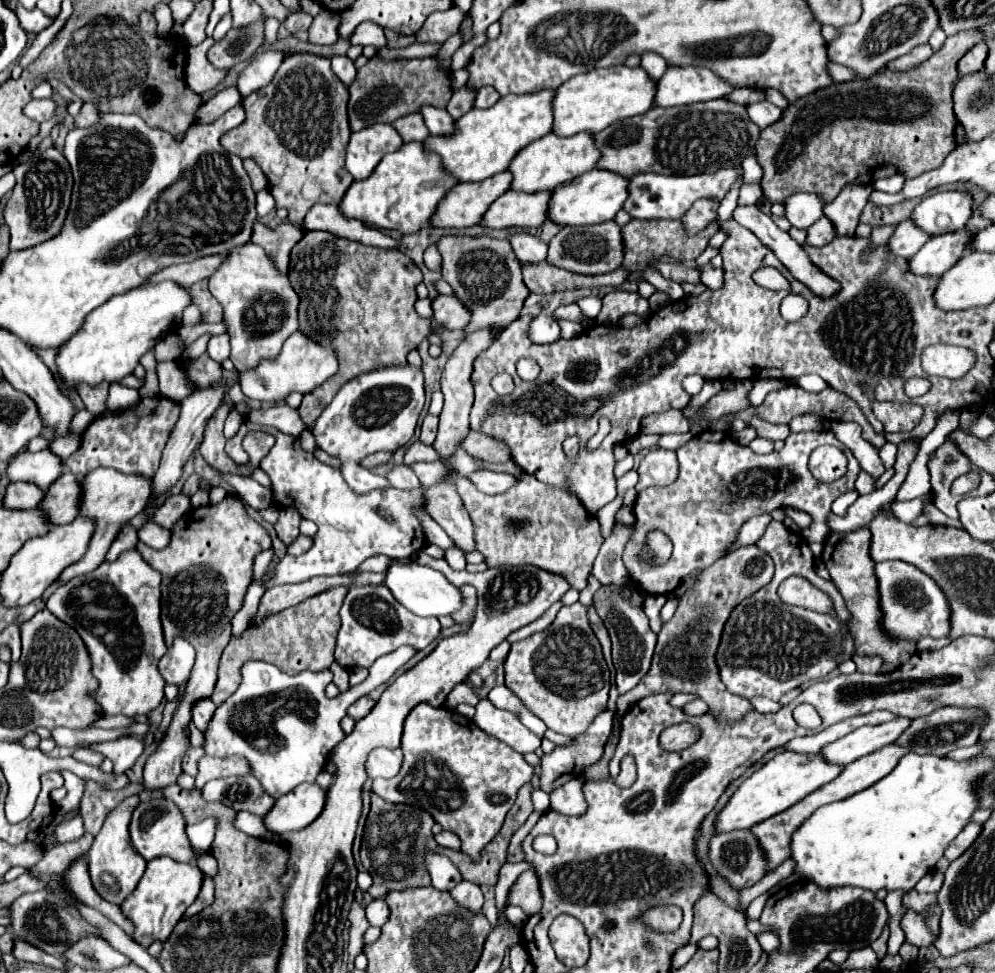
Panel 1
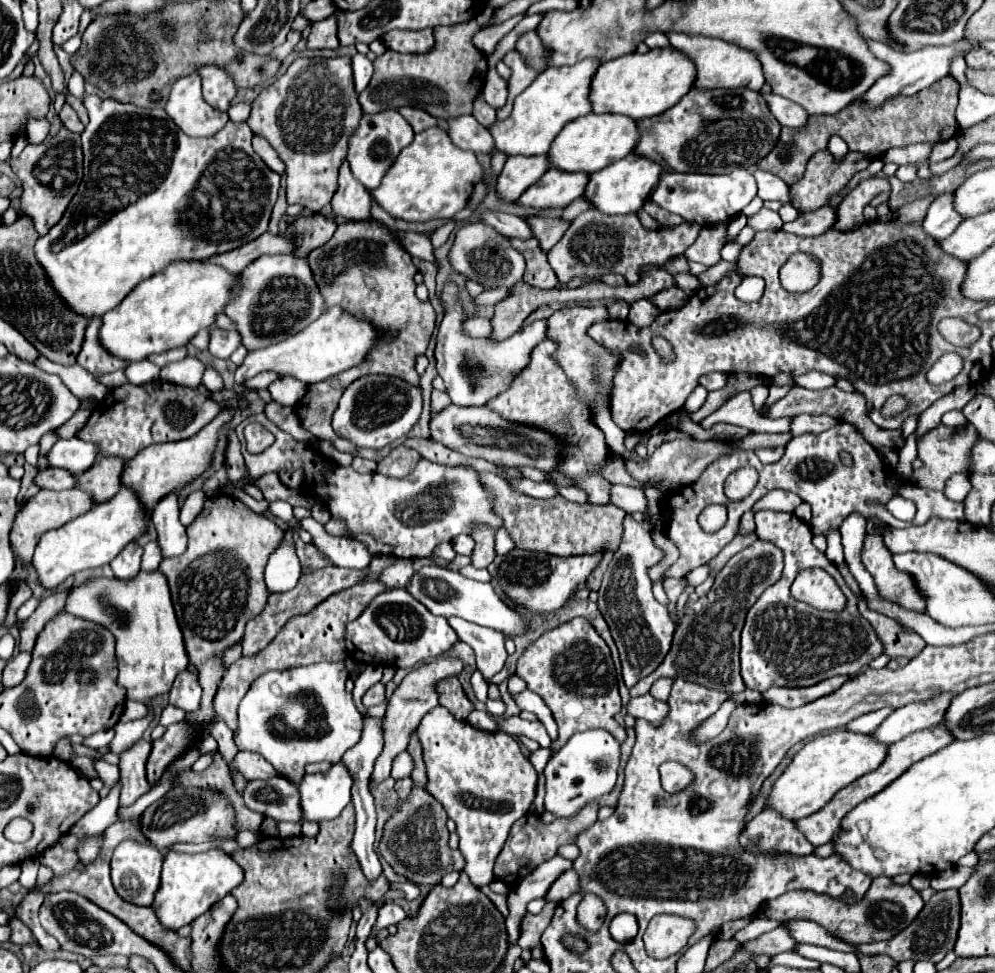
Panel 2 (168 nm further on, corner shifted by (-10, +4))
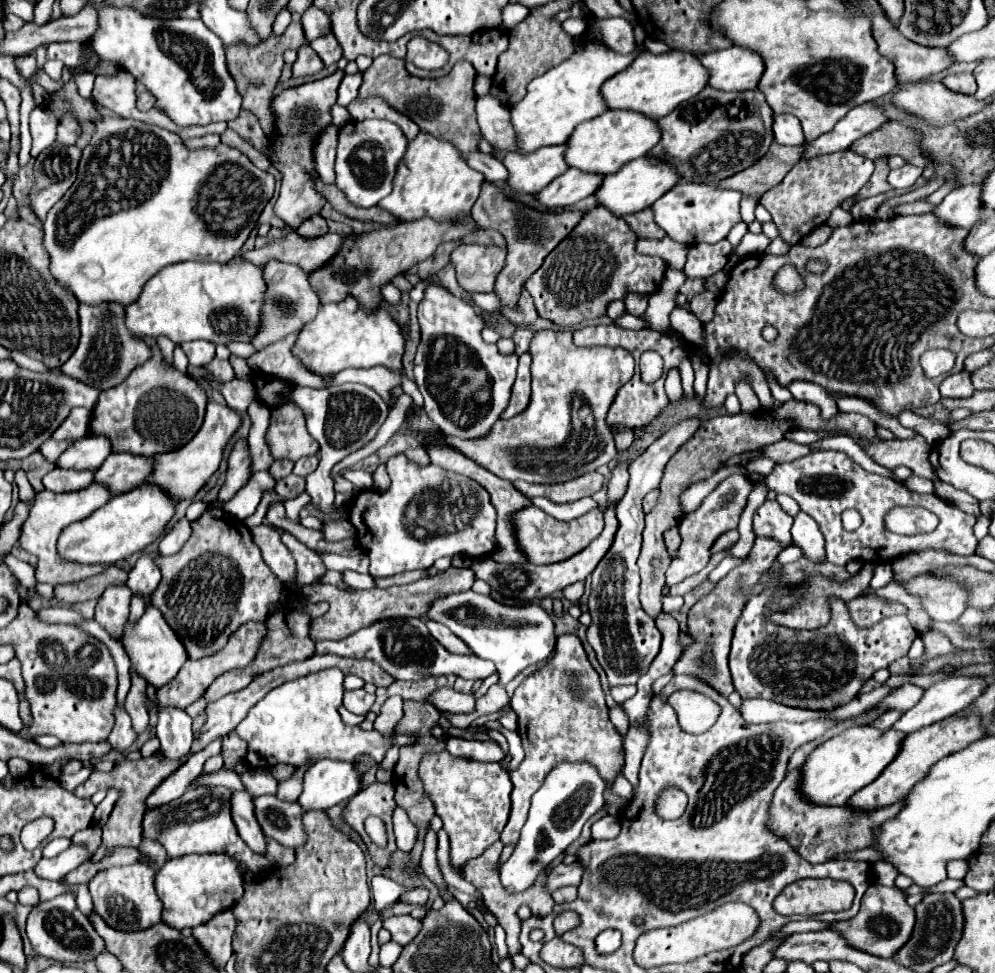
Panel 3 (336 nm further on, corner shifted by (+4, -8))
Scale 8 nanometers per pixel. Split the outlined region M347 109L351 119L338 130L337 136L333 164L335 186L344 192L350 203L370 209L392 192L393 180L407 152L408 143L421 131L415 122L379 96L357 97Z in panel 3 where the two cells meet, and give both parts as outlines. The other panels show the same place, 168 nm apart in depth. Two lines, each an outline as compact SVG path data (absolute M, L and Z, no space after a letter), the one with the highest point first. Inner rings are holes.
M379 96L357 97L348 104L347 109L352 120L383 119L397 124L409 141L414 140L417 134L421 132L415 122L398 112L396 108L388 104L388 101Z
M383 119L352 120L338 130L336 159L333 164L335 186L344 192L348 201L359 208L370 209L389 196L393 189L393 180L399 168L400 161L407 152L409 140L397 124Z

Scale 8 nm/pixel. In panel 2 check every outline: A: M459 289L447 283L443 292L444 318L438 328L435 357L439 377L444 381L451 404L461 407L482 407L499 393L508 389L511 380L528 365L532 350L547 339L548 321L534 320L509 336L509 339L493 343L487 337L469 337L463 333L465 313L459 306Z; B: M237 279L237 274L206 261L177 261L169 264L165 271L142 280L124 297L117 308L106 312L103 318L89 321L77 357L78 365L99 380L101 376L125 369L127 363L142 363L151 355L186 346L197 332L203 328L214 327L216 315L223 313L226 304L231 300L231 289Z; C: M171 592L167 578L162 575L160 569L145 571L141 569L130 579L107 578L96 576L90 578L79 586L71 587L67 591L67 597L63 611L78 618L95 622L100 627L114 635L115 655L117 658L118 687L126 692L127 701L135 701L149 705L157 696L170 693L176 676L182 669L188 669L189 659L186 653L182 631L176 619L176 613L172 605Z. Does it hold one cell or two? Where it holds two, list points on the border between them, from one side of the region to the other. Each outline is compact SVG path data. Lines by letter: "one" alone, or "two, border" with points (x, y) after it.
A: one
B: two, border (101, 319), (97, 333), (98, 344), (109, 354), (120, 358), (126, 363)
C: one

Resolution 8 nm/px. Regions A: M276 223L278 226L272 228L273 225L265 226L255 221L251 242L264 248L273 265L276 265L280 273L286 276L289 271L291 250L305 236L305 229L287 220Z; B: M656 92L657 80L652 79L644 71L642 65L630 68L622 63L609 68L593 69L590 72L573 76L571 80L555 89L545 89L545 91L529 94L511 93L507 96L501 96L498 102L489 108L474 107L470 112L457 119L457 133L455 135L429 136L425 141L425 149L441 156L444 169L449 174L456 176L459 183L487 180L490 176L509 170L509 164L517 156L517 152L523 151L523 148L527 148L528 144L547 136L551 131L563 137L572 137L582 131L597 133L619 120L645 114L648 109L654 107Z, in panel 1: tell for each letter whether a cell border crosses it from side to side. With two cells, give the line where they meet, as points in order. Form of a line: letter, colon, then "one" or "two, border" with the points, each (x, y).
A: one
B: two, border (555, 89), (551, 100), (554, 121), (552, 125), (553, 130)

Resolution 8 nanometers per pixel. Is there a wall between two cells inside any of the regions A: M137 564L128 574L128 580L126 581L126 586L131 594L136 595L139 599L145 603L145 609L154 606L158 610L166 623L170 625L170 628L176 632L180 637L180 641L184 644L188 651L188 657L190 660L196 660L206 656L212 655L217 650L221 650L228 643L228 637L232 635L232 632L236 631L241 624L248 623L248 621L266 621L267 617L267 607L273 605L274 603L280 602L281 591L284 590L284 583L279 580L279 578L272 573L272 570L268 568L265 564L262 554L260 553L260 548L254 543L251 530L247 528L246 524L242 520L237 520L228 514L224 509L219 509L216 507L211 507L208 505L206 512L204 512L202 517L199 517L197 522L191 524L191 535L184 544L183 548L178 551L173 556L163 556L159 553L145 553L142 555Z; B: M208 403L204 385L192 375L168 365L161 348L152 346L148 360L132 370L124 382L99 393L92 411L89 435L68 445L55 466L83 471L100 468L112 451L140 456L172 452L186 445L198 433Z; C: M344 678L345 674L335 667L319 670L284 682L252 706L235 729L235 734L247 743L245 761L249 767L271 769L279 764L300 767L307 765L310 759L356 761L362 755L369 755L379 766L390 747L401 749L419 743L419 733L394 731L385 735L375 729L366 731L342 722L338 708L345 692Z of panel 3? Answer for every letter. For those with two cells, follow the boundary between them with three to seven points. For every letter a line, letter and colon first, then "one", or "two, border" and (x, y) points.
A: two, border (158, 554), (152, 562), (159, 570), (160, 578), (150, 598), (151, 605)
B: two, border (90, 432), (104, 433), (109, 438), (113, 450)
C: one

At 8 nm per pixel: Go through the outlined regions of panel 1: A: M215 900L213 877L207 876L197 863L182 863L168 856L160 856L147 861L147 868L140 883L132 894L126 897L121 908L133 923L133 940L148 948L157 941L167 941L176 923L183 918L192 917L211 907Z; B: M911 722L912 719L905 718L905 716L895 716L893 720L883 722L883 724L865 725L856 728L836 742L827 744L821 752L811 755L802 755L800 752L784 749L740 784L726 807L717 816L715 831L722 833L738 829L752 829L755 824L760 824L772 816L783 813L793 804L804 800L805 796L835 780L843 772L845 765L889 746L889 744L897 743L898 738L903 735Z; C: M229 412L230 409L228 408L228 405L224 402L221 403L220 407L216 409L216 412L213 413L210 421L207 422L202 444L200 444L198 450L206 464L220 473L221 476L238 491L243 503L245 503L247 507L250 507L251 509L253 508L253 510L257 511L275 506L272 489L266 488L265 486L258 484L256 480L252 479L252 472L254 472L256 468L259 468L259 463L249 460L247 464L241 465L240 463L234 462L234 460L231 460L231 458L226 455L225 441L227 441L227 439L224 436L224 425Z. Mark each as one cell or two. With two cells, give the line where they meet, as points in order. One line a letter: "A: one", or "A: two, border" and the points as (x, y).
A: two, border (205, 875), (197, 897), (186, 908), (183, 917)
B: two, border (821, 752), (829, 761), (844, 765)
C: two, border (221, 474), (236, 474), (251, 479)

